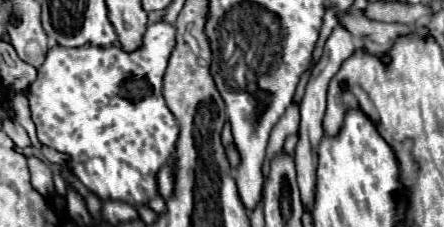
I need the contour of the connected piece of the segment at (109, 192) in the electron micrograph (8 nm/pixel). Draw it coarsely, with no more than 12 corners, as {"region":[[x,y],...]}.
{"region":[[172,25],[130,53],[56,45],[28,87],[38,141],[140,207],[176,153]]}

